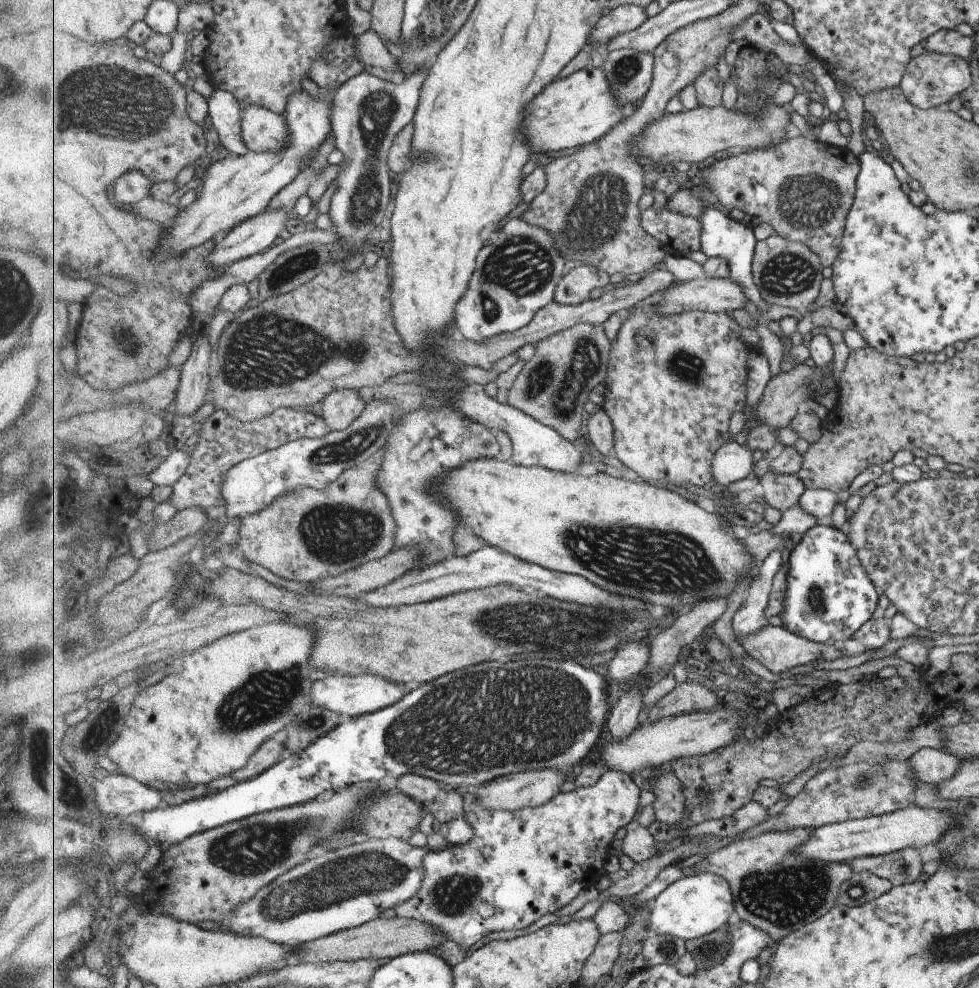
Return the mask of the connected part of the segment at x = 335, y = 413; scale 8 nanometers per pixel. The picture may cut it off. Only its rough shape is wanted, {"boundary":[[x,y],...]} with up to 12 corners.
{"boundary":[[358,390],[335,391],[321,416],[333,431],[349,428],[368,402]]}

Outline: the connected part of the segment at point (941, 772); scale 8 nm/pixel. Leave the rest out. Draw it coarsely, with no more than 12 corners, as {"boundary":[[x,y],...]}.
{"boundary":[[921,747],[907,759],[915,781],[952,778],[960,757]]}

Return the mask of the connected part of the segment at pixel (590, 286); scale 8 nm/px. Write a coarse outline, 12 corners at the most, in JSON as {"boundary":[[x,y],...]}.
{"boundary":[[589,265],[570,266],[554,300],[583,304],[607,287],[605,274]]}

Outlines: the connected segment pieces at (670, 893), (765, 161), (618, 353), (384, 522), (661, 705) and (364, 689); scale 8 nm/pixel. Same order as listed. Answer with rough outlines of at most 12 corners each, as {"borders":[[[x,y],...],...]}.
{"borders":[[[697,872],[650,904],[648,930],[710,935],[736,910],[727,877]],[[795,132],[700,166],[731,218],[832,268],[860,162]],[[625,312],[603,406],[647,480],[715,483],[751,346],[729,314]],[[386,443],[324,489],[240,520],[250,562],[295,582],[395,548]],[[686,681],[649,709],[656,723],[695,711],[719,708],[702,684]],[[319,676],[312,706],[356,717],[409,692],[392,678]]]}

